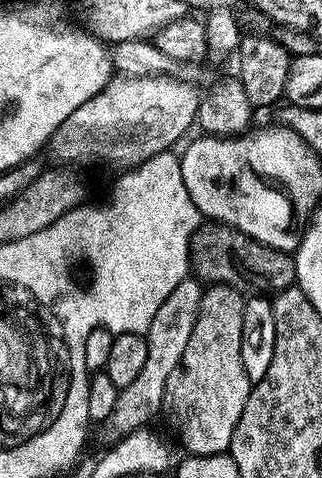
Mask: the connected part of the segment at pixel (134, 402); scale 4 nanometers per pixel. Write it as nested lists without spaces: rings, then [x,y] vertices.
[[[195,278],[177,282],[177,286],[161,302],[157,314],[153,314],[153,322],[149,322],[146,330],[149,354],[145,357],[145,366],[137,379],[124,388],[118,389],[116,405],[105,421],[107,432],[111,438],[127,436],[130,432],[150,425],[154,416],[160,415],[165,394],[165,382],[169,382],[169,374],[177,370],[177,362],[181,362],[181,354],[185,354],[185,345],[189,343],[189,334],[193,334],[193,322],[197,322],[197,310],[201,306],[204,285]]]

